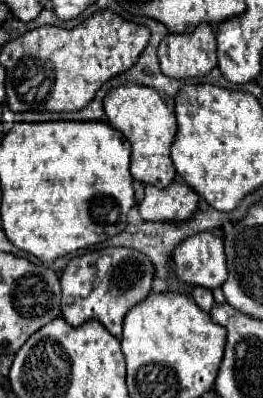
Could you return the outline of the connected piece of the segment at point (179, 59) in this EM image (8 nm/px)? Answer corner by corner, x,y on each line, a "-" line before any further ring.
199,23
195,31
177,35
167,33
157,49
161,71
169,77
197,77
209,73
217,65
215,33
211,25

